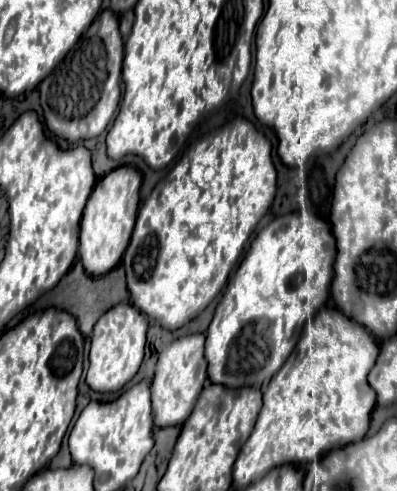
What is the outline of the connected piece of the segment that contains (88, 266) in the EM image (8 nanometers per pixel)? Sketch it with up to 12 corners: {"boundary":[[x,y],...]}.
{"boundary":[[140,172],[98,178],[80,220],[90,276],[120,262],[136,222]]}

